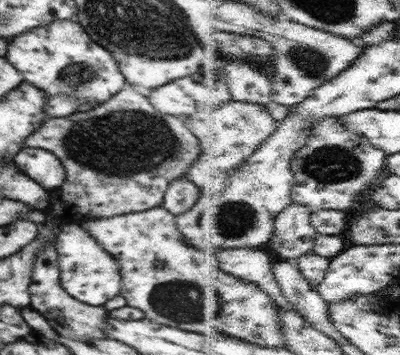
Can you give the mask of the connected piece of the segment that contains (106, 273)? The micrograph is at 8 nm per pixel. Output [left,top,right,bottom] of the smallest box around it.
[55,219,122,307]

